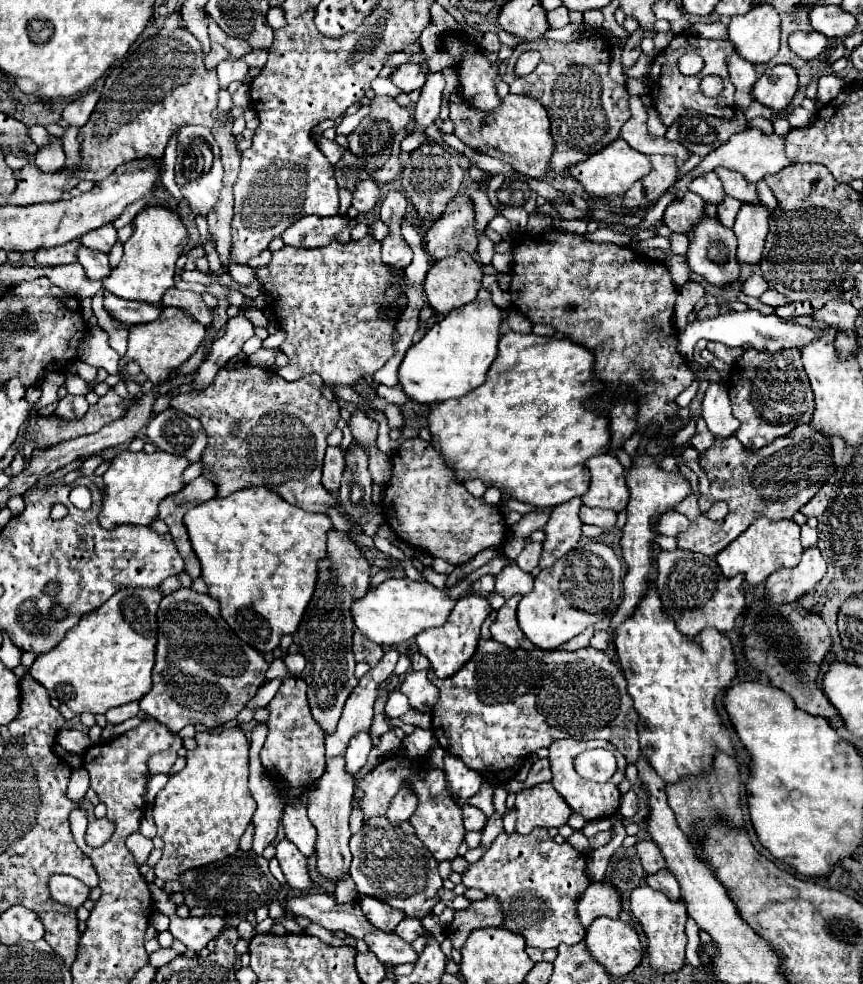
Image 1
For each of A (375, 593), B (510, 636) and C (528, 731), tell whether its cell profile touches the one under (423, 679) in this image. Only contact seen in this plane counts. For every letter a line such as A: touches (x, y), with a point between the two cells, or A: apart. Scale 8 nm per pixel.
A: apart
B: apart
C: touches (438, 690)

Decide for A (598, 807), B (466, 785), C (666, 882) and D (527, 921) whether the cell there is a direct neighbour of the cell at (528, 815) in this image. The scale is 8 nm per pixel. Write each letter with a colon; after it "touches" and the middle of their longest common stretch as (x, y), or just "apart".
A: touches (561, 795)
B: apart
C: apart
D: touches (530, 831)

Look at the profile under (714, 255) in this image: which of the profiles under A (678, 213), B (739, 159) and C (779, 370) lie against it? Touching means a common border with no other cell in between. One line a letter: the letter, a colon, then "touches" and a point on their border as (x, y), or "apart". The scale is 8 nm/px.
A: touches (697, 226)
B: apart
C: apart

